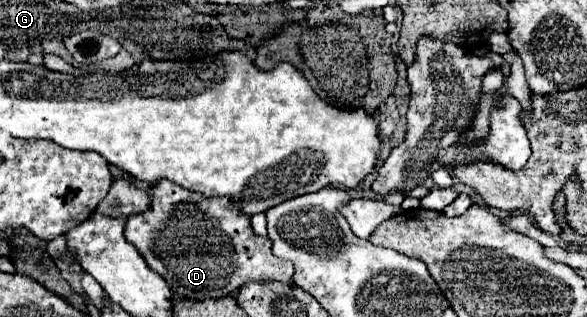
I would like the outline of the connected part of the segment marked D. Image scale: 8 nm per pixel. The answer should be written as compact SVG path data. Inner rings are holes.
M160 181L160 185L154 185L148 193L152 197L150 209L136 217L128 217L124 227L124 237L138 249L148 267L166 279L168 287L174 291L178 299L204 301L204 299L220 299L226 295L236 295L236 289L240 289L248 281L256 281L262 285L270 281L294 285L292 263L280 261L276 255L272 255L272 243L268 239L258 237L252 231L250 219L244 217L242 213L236 213L236 209L230 207L228 197L204 199L200 197L200 193L180 189L180 185L172 185L170 181Z

